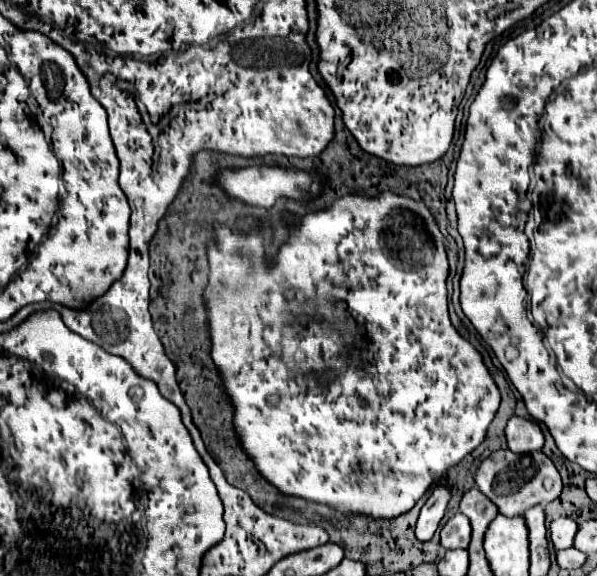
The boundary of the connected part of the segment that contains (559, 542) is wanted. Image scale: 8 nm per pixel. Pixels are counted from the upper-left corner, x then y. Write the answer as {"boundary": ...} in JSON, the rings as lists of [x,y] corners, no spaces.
{"boundary":[[[556,518],[550,522],[550,540],[556,550],[570,548],[572,538],[576,536],[578,524],[572,518]]]}

